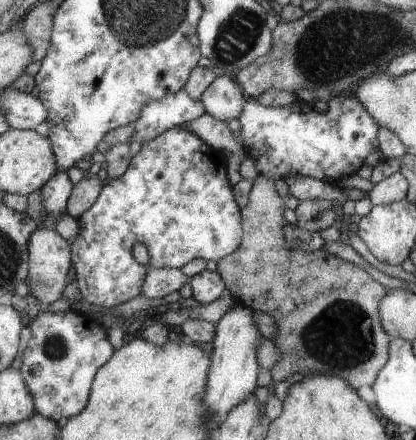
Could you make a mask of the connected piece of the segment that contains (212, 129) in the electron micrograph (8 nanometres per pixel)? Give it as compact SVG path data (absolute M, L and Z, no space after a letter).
M204 112L198 118L191 120L191 122L181 124L180 127L196 133L196 136L199 136L212 148L217 148L218 151L228 151L228 176L231 183L236 184L241 179L239 162L242 157L246 157L246 154L244 154L243 145L236 143L236 140L232 138L226 122L216 120L213 116Z

